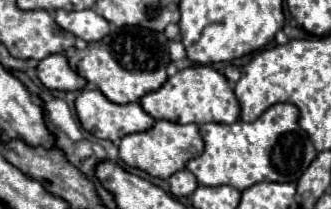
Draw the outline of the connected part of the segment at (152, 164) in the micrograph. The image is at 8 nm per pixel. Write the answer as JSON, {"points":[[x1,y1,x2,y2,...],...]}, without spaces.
{"points":[[157,121,149,131,125,135,119,145,119,159,125,165,147,171,151,177,159,179,169,179,175,171,183,169,189,159,195,159,201,153,203,153,203,139,199,135,197,125,193,123,179,125,171,121]]}

